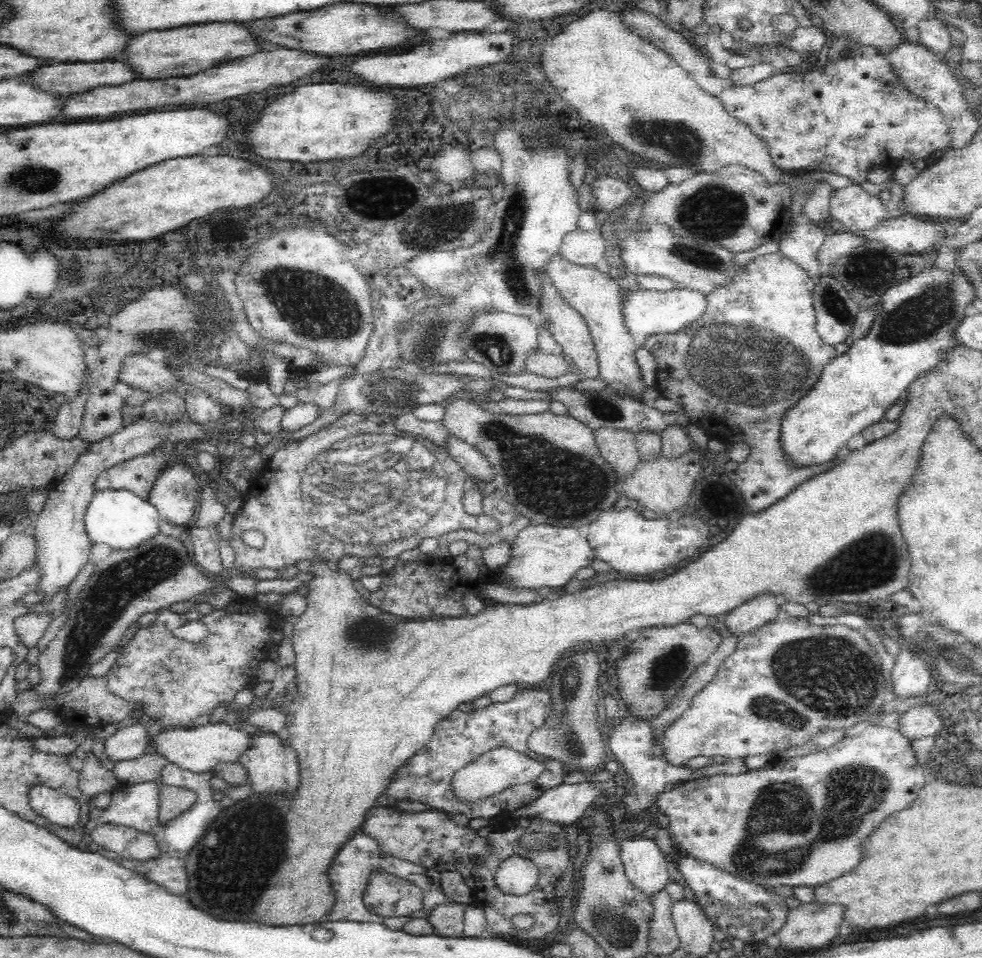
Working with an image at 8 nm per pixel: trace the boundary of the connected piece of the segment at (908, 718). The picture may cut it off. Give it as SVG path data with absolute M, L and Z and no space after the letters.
M926 700L922 705L912 707L900 718L901 732L910 740L937 736L943 728L945 719L937 706Z

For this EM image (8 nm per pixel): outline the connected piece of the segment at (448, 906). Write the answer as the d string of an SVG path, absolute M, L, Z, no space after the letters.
M450 902L437 906L428 918L435 928L435 934L443 937L462 937L466 909L465 905Z

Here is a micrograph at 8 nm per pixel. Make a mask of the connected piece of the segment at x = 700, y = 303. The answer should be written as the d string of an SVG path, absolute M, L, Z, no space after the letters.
M680 285L668 292L632 292L624 296L624 314L627 327L635 339L641 339L652 334L676 334L683 328L696 322L708 308L708 293Z

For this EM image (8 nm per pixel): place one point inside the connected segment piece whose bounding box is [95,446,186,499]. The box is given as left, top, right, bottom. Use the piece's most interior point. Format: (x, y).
(139, 474)

